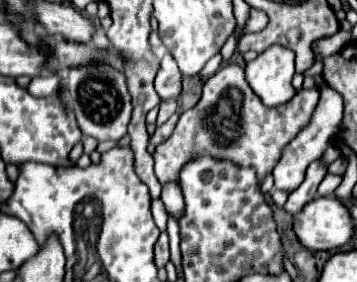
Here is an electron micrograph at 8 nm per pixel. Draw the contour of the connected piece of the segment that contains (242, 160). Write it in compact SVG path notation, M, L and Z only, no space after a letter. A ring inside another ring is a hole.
M238 65L222 67L204 83L200 101L180 115L180 121L170 139L156 147L156 177L162 185L178 183L178 171L194 155L210 155L212 159L226 159L236 167L252 167L258 173L258 185L278 163L286 143L290 143L306 123L310 123L314 107L318 105L318 87L300 89L282 107L266 107L260 97L248 87L244 71Z

